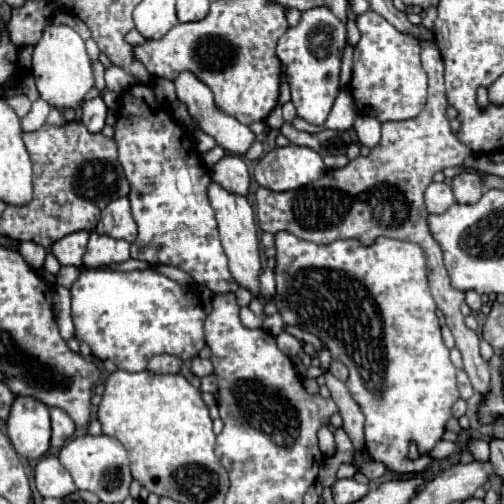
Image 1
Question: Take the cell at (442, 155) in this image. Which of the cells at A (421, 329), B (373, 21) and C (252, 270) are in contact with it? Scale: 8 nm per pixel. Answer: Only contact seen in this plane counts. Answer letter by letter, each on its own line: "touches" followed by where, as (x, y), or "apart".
A: touches (370, 244)
B: touches (408, 118)
C: touches (255, 220)

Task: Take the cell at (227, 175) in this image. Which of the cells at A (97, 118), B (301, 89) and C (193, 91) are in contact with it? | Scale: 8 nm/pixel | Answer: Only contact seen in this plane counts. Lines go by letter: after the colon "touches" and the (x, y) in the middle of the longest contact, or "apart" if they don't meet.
A: apart
B: apart
C: touches (235, 154)

